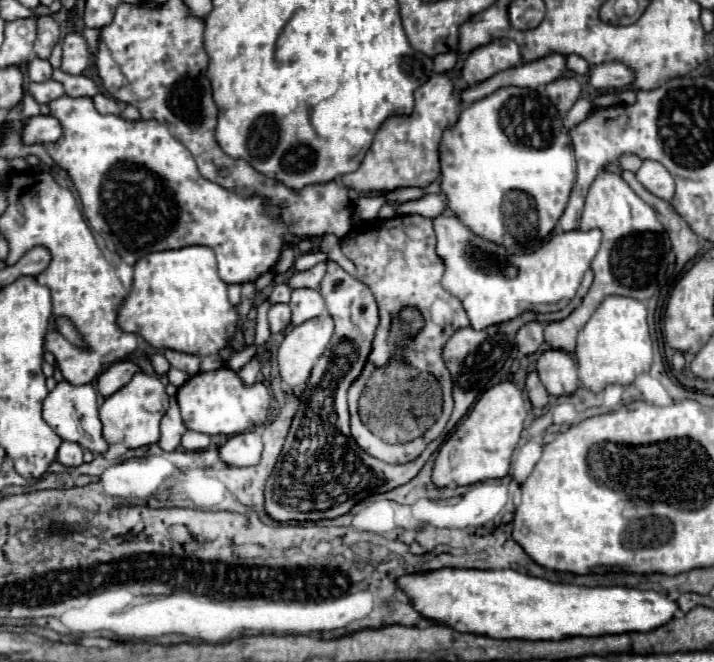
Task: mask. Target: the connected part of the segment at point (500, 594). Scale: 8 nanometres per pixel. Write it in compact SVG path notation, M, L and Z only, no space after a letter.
M440 568L432 572L404 574L396 584L410 596L412 606L424 618L446 624L458 632L504 640L562 640L570 636L650 632L672 620L678 610L674 600L654 590L554 584L544 578L530 578L516 570Z

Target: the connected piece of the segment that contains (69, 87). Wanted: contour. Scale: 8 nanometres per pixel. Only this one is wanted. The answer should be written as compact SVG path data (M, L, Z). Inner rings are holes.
M54 70L52 78L58 80L58 82L66 88L66 94L72 96L72 98L78 98L78 96L94 98L94 96L98 94L96 84L94 84L88 76L84 76L84 74L72 76L72 74L66 74L66 72L62 72L62 70Z

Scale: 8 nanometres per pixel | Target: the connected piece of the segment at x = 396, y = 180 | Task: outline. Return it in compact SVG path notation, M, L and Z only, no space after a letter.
M444 74L430 76L430 80L426 80L426 84L422 84L422 88L418 88L418 92L414 92L414 110L412 110L412 114L410 116L390 116L390 120L386 120L382 124L382 128L376 132L376 136L372 140L372 146L366 152L366 156L364 156L362 164L358 166L358 170L342 176L344 186L354 188L356 192L390 192L390 190L400 188L400 186L426 188L428 184L432 184L440 176L438 144L440 144L442 132L456 124L460 108L462 108L460 100L458 100L458 96L454 92L454 86L452 86L450 78L446 78Z

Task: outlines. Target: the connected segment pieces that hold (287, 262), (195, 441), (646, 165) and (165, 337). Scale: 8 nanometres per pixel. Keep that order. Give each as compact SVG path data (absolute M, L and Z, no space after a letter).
M286 248L286 250L282 252L278 264L274 266L274 272L276 272L276 274L284 274L284 272L288 272L288 270L292 268L292 264L294 264L294 258L296 258L296 252L294 252L292 248Z
M188 430L184 436L182 436L182 446L186 450L204 450L212 444L212 436L206 436L206 434L200 434L200 432L192 432Z
M644 160L640 170L636 172L636 178L654 196L658 196L662 200L672 200L672 196L674 196L674 178L656 160Z
M186 246L180 250L152 252L136 262L134 284L126 302L120 306L118 324L124 332L138 332L154 348L212 356L234 340L240 314L228 300L212 248Z

